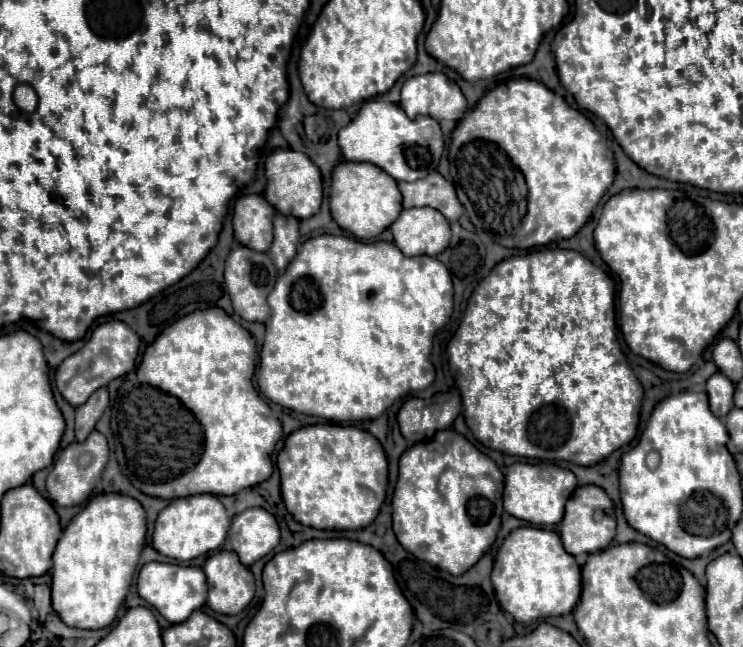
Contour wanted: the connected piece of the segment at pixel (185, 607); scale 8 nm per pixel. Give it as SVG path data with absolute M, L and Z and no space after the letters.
M150 562L142 566L138 574L138 594L152 606L156 608L170 624L180 624L188 620L188 616L202 608L208 596L206 582L204 582L204 572L202 568L194 566L178 566L178 564L162 564L162 562Z

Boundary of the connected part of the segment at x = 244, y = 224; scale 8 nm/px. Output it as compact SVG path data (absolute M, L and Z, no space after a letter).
M248 194L234 204L234 238L240 246L248 246L256 252L268 252L272 244L272 220L274 210L260 194Z

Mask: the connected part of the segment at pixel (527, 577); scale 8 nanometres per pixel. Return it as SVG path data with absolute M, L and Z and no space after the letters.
M524 526L510 532L500 546L492 570L492 584L504 612L520 624L534 624L572 612L580 598L580 566L574 556L564 550L556 532Z

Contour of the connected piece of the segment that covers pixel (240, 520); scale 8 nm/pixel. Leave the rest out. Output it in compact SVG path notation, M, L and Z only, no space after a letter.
M248 508L232 518L228 538L240 562L250 566L278 546L280 528L270 512L262 508Z

